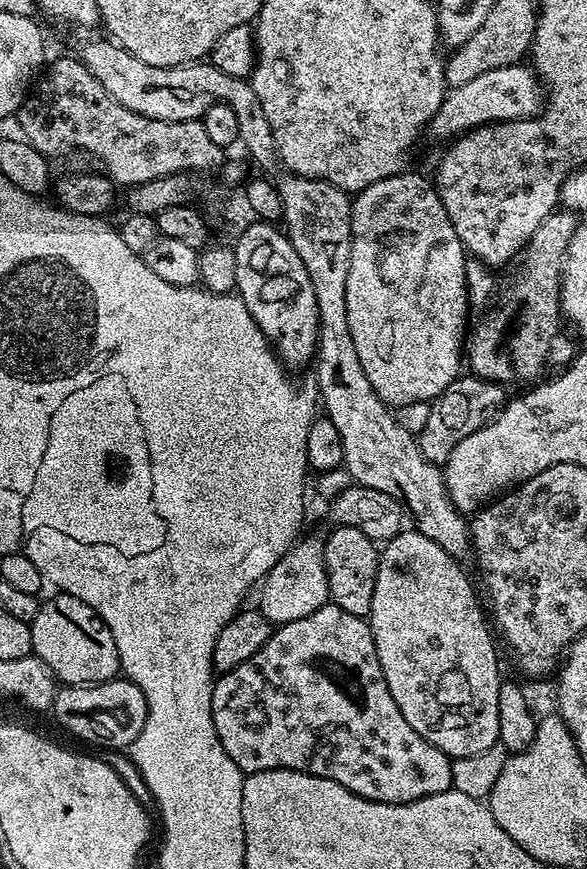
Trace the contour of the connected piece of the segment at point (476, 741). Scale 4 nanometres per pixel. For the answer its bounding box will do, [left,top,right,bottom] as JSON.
[366,532,500,758]

